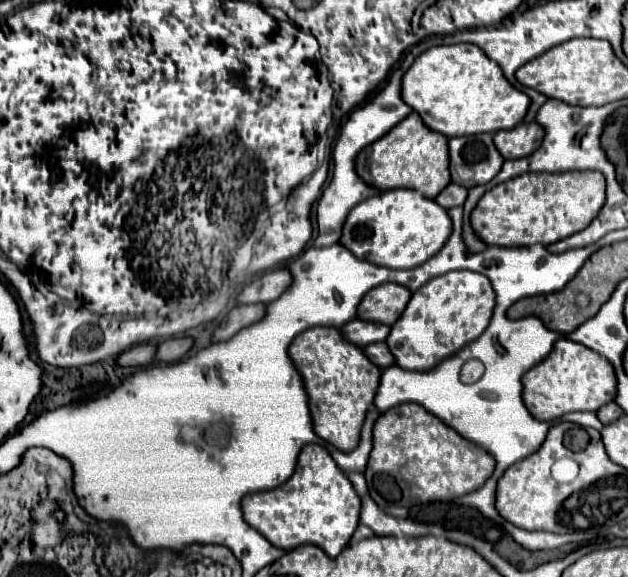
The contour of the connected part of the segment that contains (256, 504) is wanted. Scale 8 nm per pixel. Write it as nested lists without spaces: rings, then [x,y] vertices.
[[[306,444],[298,456],[294,476],[274,490],[244,496],[242,514],[276,548],[294,550],[300,544],[312,544],[336,558],[358,526],[360,500],[332,456],[320,444]]]

